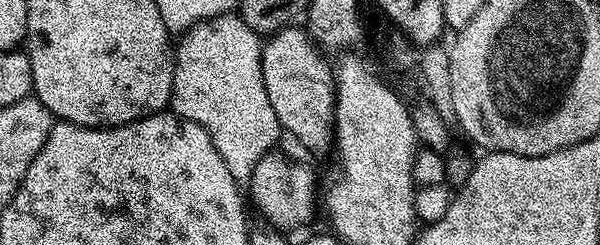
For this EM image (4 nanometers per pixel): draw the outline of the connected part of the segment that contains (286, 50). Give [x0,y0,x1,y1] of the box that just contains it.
[262,24,337,153]

